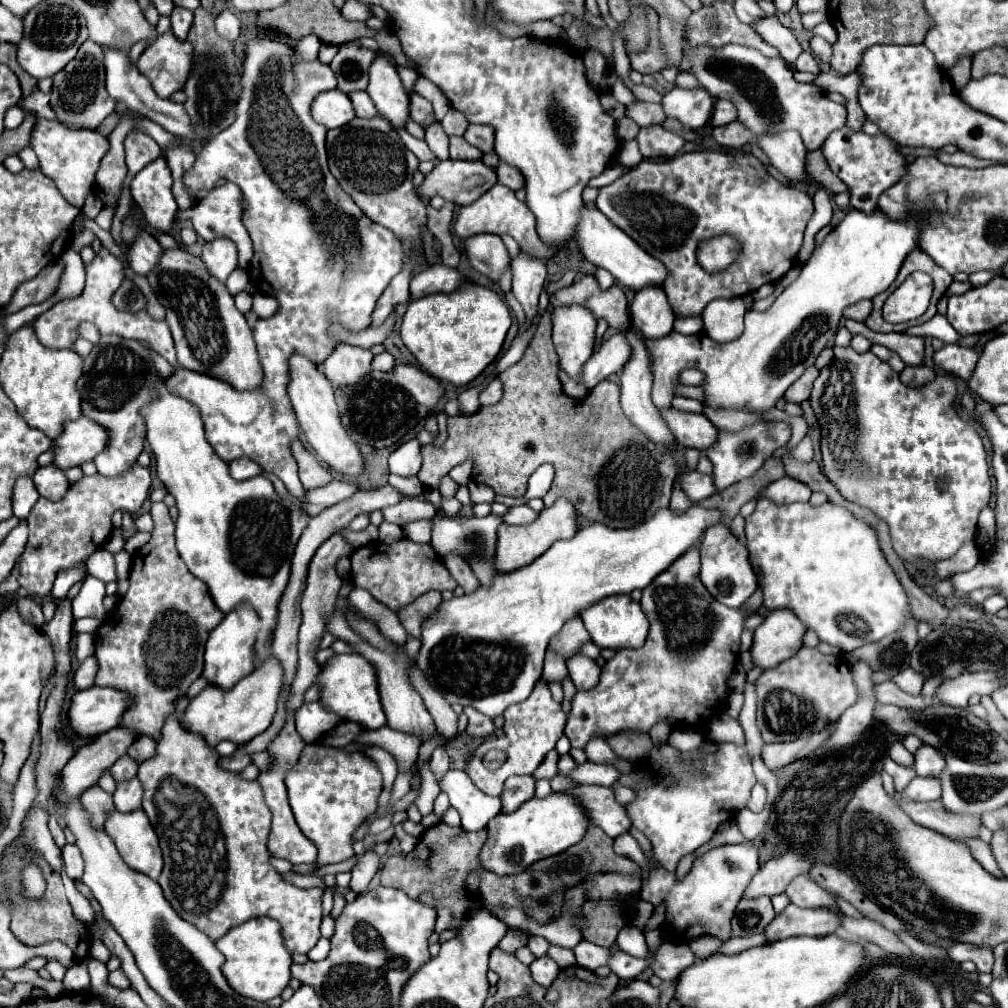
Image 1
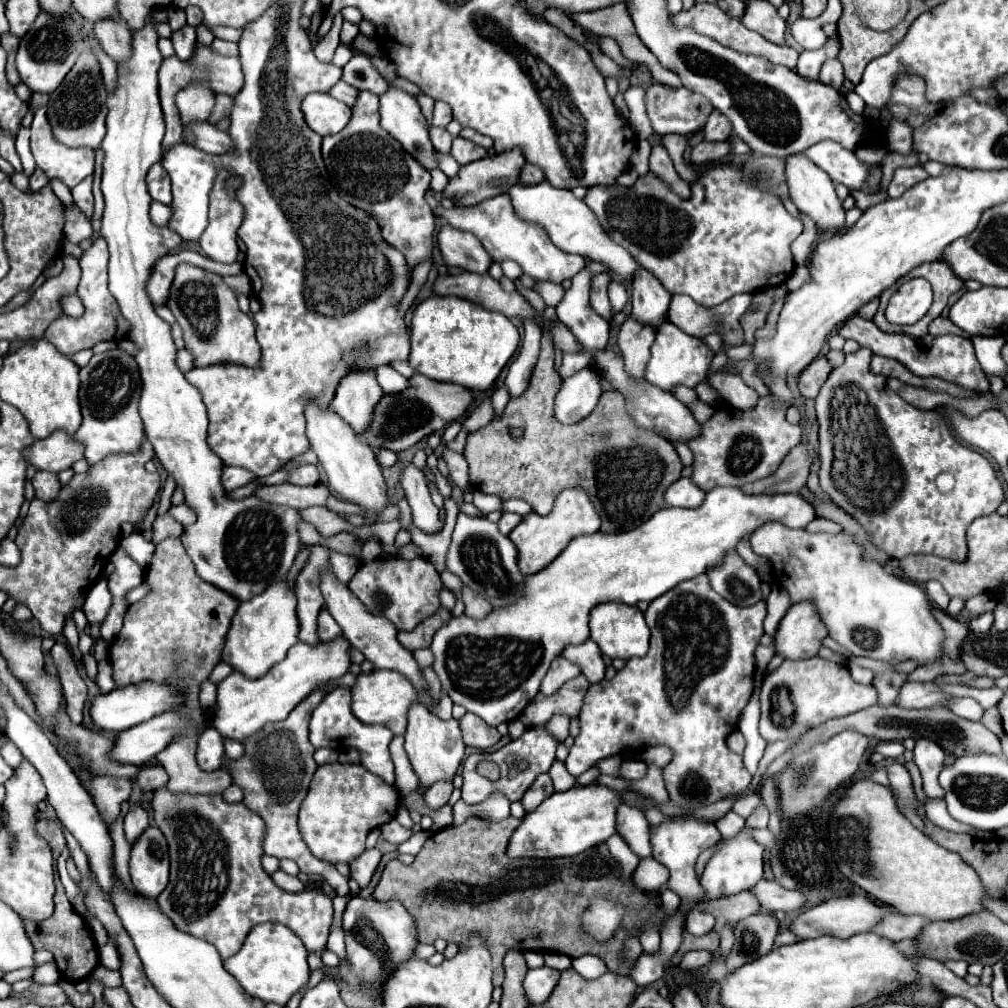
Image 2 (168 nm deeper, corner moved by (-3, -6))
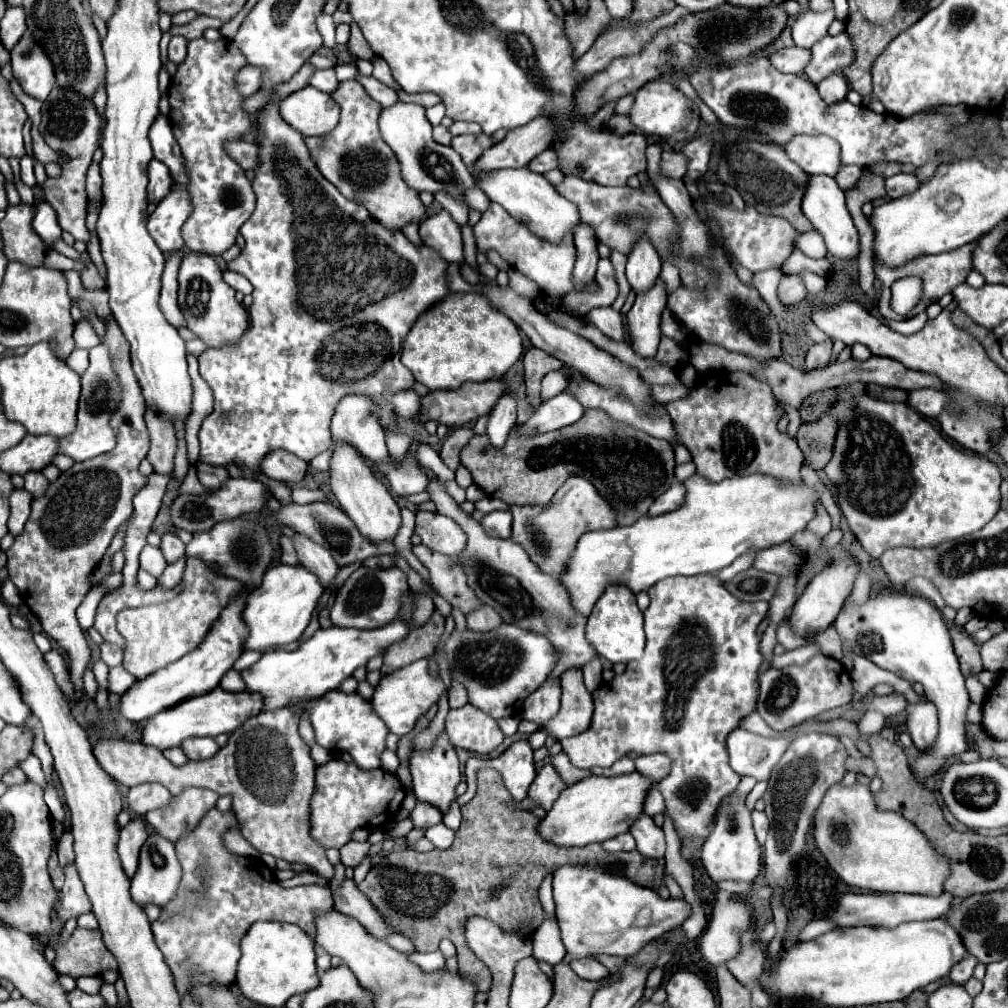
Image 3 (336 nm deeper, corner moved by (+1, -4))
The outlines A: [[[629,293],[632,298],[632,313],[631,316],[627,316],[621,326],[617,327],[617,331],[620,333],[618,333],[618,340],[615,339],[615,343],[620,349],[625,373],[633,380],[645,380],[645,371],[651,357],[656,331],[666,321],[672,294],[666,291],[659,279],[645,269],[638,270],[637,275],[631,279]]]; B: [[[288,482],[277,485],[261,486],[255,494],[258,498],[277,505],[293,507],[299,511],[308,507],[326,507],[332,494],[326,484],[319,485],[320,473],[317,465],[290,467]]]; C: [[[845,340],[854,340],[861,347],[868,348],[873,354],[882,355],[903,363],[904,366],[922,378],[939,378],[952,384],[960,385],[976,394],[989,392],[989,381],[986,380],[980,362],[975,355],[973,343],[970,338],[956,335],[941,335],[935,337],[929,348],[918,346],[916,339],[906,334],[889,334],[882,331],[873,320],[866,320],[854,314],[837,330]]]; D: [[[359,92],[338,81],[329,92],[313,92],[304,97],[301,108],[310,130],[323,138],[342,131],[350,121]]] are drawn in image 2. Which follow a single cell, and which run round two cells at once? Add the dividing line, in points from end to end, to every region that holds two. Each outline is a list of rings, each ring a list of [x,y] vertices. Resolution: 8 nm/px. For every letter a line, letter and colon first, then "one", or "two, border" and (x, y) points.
A: two, border (631, 315), (637, 322), (650, 326), (655, 331)
B: two, border (288, 482), (299, 486), (317, 484)
C: one
D: two, border (329, 91), (335, 98), (351, 108)

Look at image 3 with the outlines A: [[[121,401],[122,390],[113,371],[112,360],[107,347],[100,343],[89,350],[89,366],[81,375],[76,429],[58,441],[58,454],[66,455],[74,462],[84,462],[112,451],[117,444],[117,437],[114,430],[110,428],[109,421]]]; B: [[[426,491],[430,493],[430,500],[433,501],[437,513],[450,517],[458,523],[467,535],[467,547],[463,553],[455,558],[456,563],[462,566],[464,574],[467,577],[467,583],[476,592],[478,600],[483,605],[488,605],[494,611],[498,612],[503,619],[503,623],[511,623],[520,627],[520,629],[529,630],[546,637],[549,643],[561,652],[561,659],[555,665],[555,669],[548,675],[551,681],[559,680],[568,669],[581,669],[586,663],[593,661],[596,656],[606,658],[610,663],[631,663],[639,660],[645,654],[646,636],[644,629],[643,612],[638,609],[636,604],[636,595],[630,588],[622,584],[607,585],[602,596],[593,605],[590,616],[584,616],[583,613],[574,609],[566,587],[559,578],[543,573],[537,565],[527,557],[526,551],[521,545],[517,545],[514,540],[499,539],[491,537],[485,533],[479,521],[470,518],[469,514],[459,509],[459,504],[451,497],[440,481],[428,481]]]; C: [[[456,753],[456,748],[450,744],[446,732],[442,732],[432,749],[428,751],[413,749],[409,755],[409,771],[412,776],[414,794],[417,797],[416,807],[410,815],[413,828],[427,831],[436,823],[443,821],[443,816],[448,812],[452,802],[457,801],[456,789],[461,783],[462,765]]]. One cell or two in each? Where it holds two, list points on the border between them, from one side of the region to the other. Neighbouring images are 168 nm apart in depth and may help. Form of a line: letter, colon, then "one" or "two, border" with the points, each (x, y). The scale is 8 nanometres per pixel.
A: one
B: two, border (587, 616), (584, 635), (597, 655)
C: two, border (417, 802), (421, 801), (432, 804), (443, 815)

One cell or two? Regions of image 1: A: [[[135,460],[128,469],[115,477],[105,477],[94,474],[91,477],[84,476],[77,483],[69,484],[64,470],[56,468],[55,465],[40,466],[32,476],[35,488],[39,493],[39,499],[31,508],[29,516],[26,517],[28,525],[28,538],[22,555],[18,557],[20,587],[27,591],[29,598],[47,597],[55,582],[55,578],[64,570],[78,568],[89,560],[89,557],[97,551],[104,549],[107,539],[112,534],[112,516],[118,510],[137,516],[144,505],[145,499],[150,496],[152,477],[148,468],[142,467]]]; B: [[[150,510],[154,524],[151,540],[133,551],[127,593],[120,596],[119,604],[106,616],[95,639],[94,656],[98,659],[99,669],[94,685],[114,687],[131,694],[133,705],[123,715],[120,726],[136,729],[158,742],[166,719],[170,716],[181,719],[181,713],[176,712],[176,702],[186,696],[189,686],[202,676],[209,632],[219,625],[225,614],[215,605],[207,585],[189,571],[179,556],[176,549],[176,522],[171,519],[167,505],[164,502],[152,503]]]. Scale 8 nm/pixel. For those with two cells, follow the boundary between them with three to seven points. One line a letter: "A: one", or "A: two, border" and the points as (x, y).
A: two, border (70, 484), (69, 488), (58, 500), (49, 500), (39, 496)
B: one

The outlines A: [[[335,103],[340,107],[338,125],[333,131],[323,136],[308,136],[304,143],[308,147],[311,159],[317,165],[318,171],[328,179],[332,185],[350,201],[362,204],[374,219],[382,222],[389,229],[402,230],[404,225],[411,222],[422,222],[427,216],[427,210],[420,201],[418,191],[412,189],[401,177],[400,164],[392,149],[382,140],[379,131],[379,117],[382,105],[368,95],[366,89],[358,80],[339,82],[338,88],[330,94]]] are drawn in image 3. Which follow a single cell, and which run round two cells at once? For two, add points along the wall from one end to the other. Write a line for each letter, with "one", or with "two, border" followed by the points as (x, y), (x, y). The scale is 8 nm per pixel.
A: one

